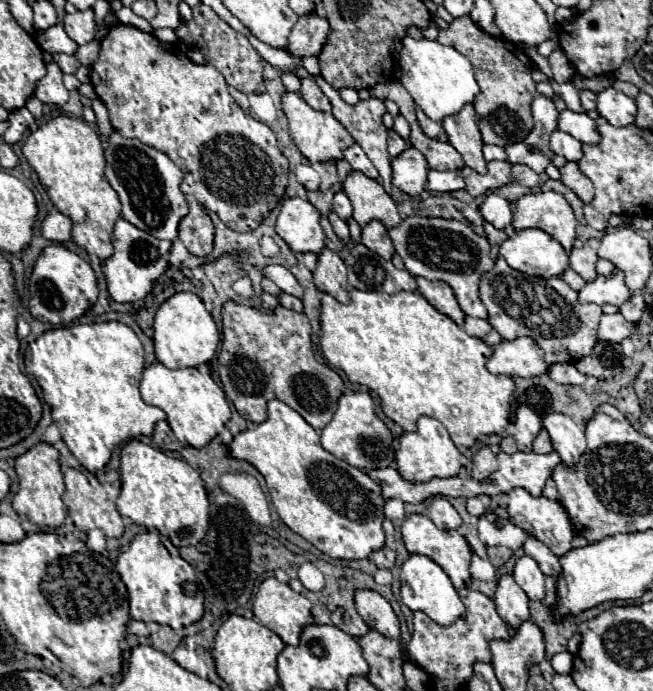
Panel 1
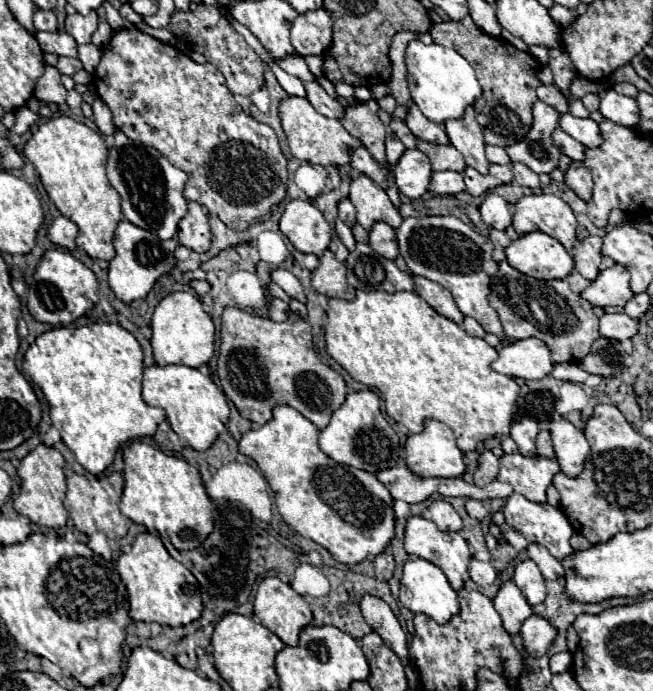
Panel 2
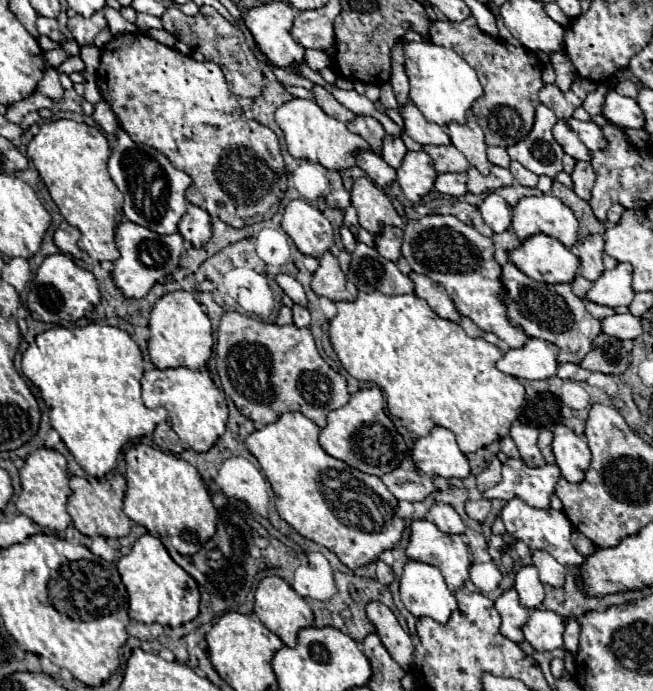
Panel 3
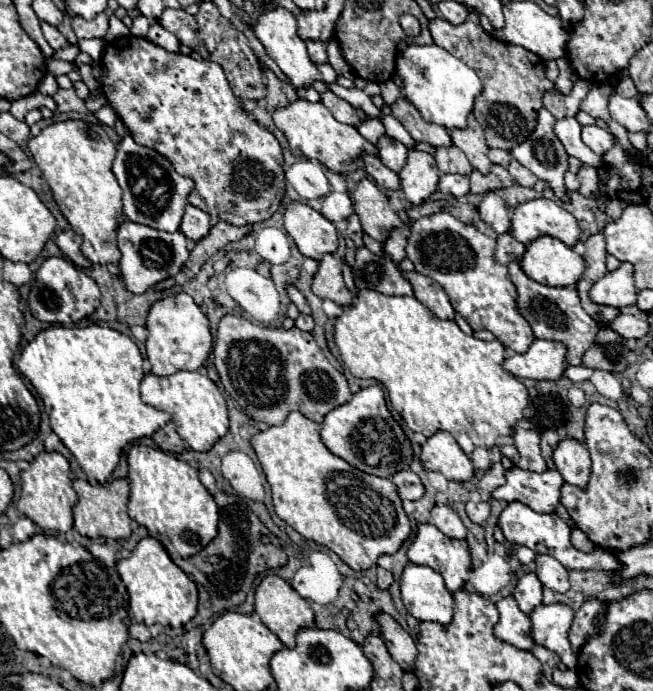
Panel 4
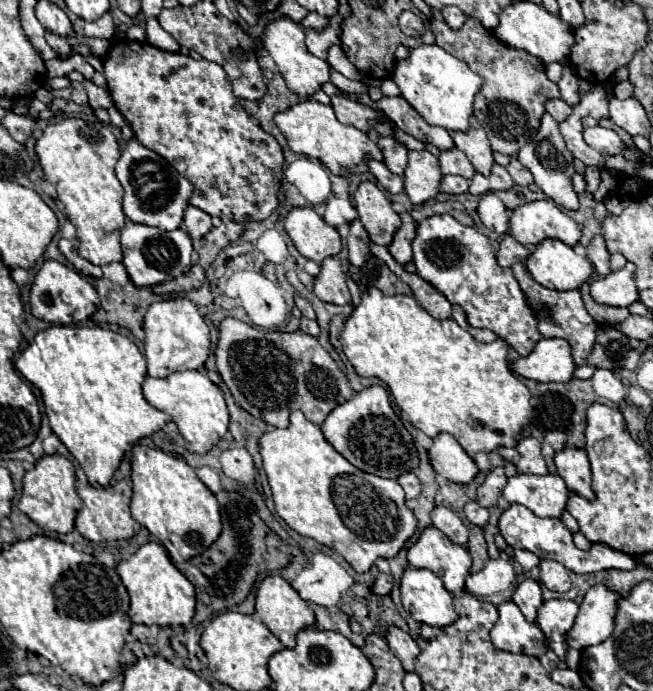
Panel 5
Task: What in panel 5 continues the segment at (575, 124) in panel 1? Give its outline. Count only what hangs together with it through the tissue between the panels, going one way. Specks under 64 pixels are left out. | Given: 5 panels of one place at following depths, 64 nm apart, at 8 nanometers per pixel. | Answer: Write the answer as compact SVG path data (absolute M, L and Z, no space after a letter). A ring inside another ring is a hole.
M602 126L586 128L584 130L584 140L586 140L588 146L598 150L602 156L620 154L620 148L622 148L620 136L614 130L608 130L608 128L602 128Z

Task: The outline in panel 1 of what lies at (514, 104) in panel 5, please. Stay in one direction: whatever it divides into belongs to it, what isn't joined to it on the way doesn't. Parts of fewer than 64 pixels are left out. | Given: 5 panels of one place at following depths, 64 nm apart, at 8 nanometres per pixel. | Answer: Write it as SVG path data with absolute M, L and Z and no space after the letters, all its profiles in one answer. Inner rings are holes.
M470 16L456 18L446 32L438 34L438 42L456 48L474 66L474 76L480 86L480 92L474 100L474 108L478 112L478 126L484 144L508 146L524 140L524 136L528 136L528 132L534 128L530 104L536 96L536 82L530 76L534 64L526 56L522 46L486 34L480 26L472 22Z

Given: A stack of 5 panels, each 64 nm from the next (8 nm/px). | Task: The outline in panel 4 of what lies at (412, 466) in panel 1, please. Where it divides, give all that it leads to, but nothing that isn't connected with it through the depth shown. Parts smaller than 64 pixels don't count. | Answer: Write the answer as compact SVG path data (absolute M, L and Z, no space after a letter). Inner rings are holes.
M436 432L422 444L420 462L424 470L440 472L448 480L470 480L474 476L474 466L470 458L462 452L458 442L452 438L450 432Z

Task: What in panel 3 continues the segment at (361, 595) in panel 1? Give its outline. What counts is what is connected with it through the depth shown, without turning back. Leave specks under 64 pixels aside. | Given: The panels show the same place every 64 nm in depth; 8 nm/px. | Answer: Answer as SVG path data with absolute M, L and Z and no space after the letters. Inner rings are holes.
M368 602L366 606L366 616L368 620L374 624L382 644L388 648L388 652L392 654L392 658L404 668L404 670L412 670L412 652L414 652L414 644L410 640L410 636L402 630L402 626L398 624L396 616L392 614L392 610L386 604L380 602Z

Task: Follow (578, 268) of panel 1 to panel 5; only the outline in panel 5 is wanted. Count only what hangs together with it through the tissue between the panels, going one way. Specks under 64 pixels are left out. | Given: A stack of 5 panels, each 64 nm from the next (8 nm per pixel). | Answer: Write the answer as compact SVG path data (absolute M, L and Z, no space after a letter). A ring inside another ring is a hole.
M602 234L594 236L586 248L588 248L588 260L590 260L592 266L594 266L592 280L610 274L610 254L608 254L608 250L606 250L604 236L602 236Z

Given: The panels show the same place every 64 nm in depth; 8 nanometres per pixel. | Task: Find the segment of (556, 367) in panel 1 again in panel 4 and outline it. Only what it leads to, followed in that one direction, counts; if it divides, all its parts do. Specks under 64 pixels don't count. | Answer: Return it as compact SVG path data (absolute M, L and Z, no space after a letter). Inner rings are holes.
M566 366L566 370L564 370L564 378L572 380L572 382L586 380L590 376L592 376L592 370L586 368L586 366Z

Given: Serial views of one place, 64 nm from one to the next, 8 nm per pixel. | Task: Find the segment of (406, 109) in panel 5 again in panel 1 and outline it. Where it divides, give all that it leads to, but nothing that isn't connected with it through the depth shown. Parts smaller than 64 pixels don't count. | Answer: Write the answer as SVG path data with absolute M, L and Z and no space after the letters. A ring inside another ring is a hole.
M416 108L416 116L418 116L418 122L420 122L420 126L422 126L422 130L424 130L426 136L430 136L434 140L440 140L440 142L446 142L446 132L444 132L444 128L442 128L440 122L430 120L420 108Z

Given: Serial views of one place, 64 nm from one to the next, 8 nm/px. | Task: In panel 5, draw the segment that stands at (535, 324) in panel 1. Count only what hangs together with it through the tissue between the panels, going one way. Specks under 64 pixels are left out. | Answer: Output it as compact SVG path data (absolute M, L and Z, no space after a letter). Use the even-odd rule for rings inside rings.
M512 264L512 272L528 300L528 306L536 310L538 306L538 332L544 338L564 338L568 340L568 344L572 346L572 358L576 366L586 364L586 356L590 354L592 346L594 346L594 338L596 338L596 322L594 318L584 310L584 304L580 302L580 292L578 290L550 290L538 284L536 290L536 280L528 274L528 270L524 268L524 264Z

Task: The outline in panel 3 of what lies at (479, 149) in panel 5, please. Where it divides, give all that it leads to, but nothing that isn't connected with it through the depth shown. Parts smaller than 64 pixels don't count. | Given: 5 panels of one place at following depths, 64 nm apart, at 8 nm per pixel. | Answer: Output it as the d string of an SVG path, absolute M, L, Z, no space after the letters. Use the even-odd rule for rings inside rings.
M468 110L466 122L450 122L446 126L448 136L452 144L466 156L466 160L476 166L482 174L490 172L490 162L486 160L486 144L484 144L484 132L476 122L476 116L472 110Z

